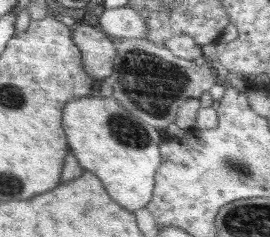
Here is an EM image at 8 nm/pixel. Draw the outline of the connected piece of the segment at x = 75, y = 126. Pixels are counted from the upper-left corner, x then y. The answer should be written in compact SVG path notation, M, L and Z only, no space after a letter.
M113 97L76 98L64 105L62 126L70 150L84 171L97 176L114 202L131 213L150 203L157 168L162 162L159 144L161 136L128 112Z

